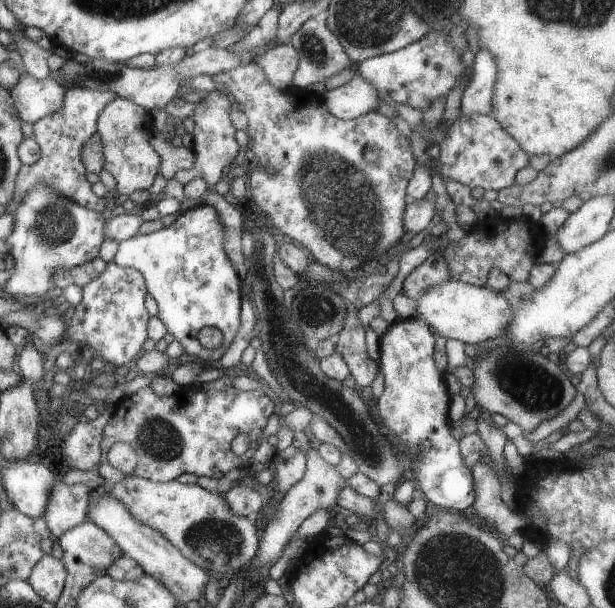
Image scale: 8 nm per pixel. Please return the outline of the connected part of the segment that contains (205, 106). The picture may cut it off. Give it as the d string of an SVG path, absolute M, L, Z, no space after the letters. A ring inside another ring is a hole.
M212 90L208 96L194 106L194 131L192 132L192 142L190 150L194 154L194 165L189 170L176 170L174 180L184 186L194 178L202 178L206 186L216 185L220 180L222 169L232 164L238 152L238 144L234 139L235 128L232 126L229 118L231 104L218 90Z

